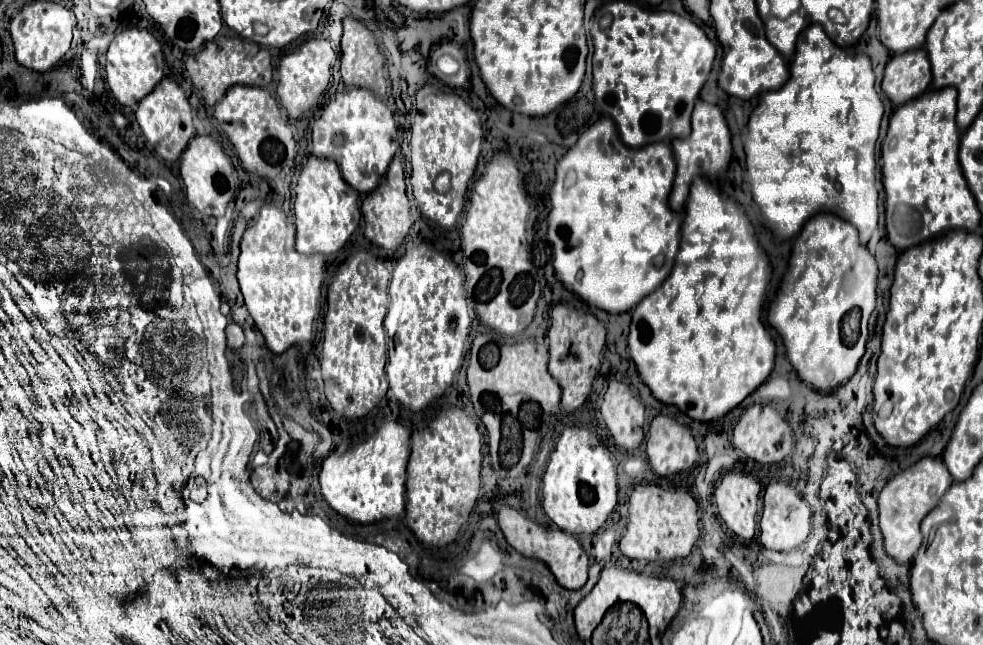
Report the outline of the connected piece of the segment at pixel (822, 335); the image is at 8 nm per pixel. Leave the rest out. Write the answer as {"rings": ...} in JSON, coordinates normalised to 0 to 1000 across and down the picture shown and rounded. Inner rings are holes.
{"rings":[[[830,332],[808,372],[802,419],[779,496],[793,518],[802,561],[826,605],[846,608],[871,577],[883,524],[883,493],[891,474],[891,425],[891,400],[873,375],[871,353],[848,332]],[[867,478],[875,478],[877,518],[869,536],[859,536],[855,499]]]}

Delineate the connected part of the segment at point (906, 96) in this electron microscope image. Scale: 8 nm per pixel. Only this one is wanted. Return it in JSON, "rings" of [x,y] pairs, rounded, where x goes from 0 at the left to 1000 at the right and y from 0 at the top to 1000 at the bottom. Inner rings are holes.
{"rings":[[[926,78],[920,84],[907,87],[901,102],[901,115],[897,124],[897,140],[909,164],[918,164],[936,146],[948,127],[946,93],[940,78]]]}

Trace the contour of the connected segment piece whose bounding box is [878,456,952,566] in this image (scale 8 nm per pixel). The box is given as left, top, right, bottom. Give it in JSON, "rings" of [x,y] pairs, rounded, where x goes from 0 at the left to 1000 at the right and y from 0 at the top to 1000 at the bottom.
{"rings":[[[938,710],[924,729],[909,738],[895,763],[893,784],[895,784],[895,822],[899,831],[899,850],[905,865],[909,865],[914,874],[926,874],[930,859],[934,856],[938,843],[938,825],[936,809],[940,800],[950,791],[958,772],[958,766],[966,757],[968,738],[964,738],[958,713],[954,710]]]}

